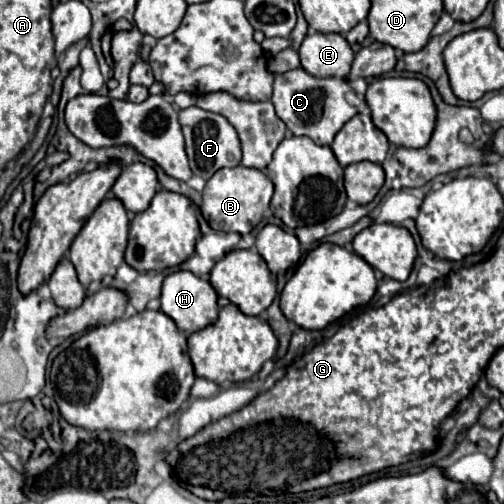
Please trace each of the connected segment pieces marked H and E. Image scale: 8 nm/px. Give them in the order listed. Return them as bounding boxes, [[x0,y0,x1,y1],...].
[[160,270,218,332],[300,34,354,78]]

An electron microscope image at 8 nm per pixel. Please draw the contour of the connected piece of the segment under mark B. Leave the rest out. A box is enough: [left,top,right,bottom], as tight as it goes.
[200,166,272,236]

